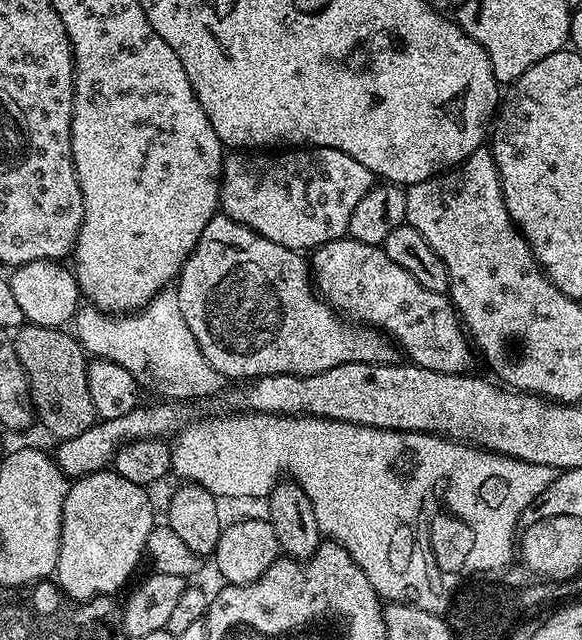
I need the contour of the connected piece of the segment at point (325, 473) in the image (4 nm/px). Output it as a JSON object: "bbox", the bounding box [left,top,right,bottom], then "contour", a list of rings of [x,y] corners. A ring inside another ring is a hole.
{"bbox":[171,412,559,614],"contour":[[[251,412],[244,414],[229,414],[233,416],[213,416],[210,420],[197,420],[193,425],[182,427],[176,433],[171,444],[173,454],[172,475],[182,476],[182,481],[203,486],[209,493],[218,498],[226,496],[229,500],[257,500],[268,497],[273,487],[282,479],[284,472],[293,472],[292,479],[300,488],[305,489],[307,498],[315,506],[315,518],[319,522],[319,530],[328,539],[342,544],[355,558],[355,562],[367,574],[367,582],[377,591],[382,601],[395,604],[410,604],[419,610],[427,610],[438,614],[449,611],[453,602],[453,593],[462,587],[476,572],[493,572],[496,568],[505,568],[509,559],[515,556],[515,537],[519,532],[521,515],[551,482],[559,475],[558,469],[546,464],[532,464],[516,460],[510,456],[501,456],[497,452],[486,452],[469,442],[452,439],[444,434],[431,432],[396,432],[375,426],[359,426],[351,422],[339,422],[331,418],[318,416],[276,416],[273,412]]]}

